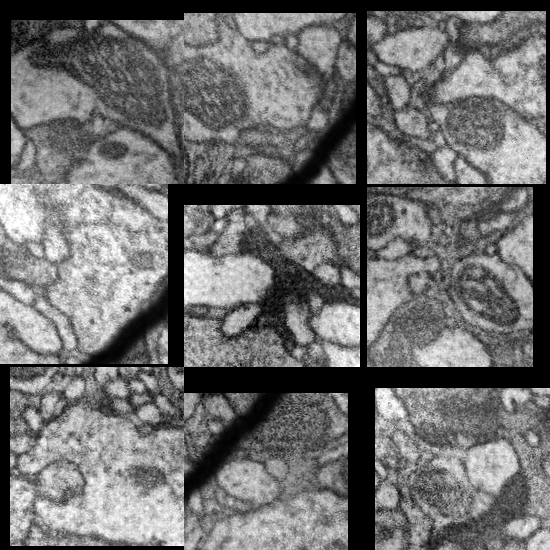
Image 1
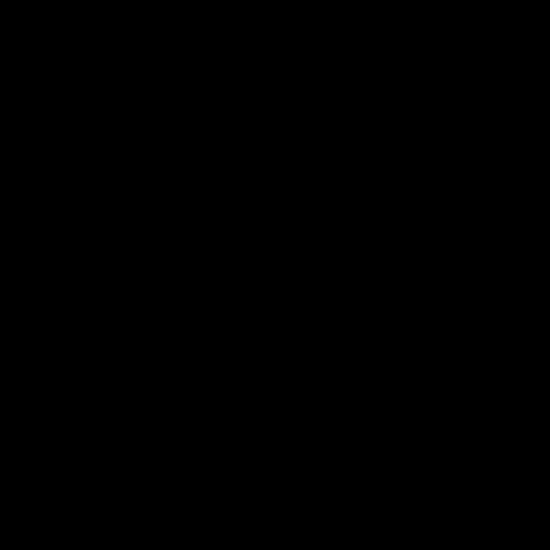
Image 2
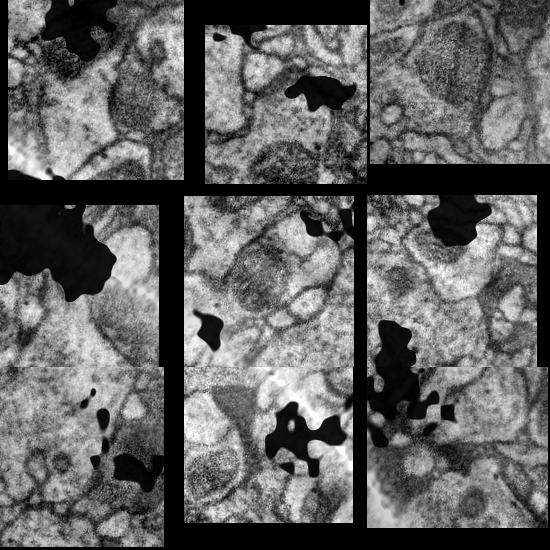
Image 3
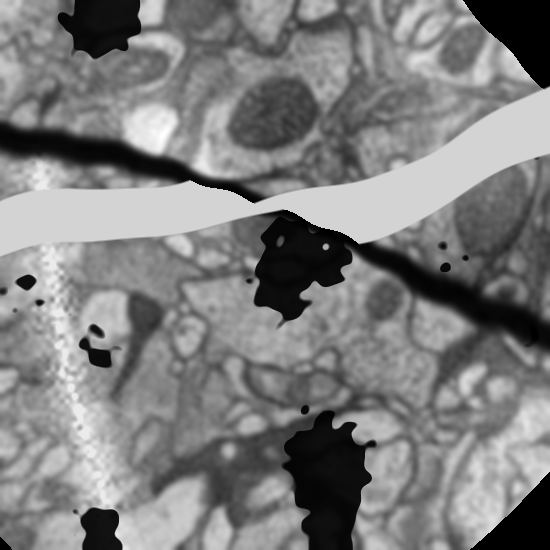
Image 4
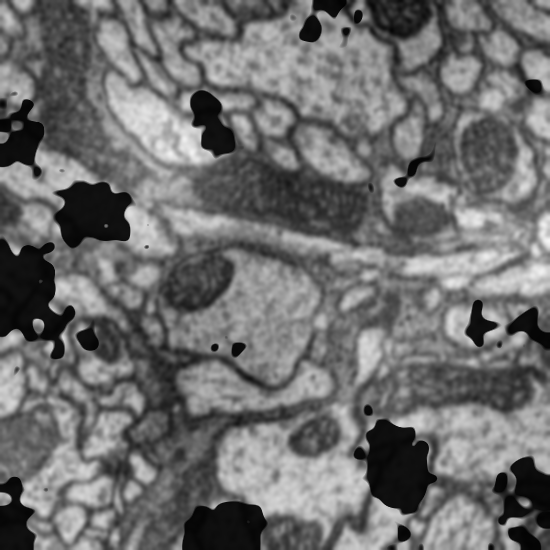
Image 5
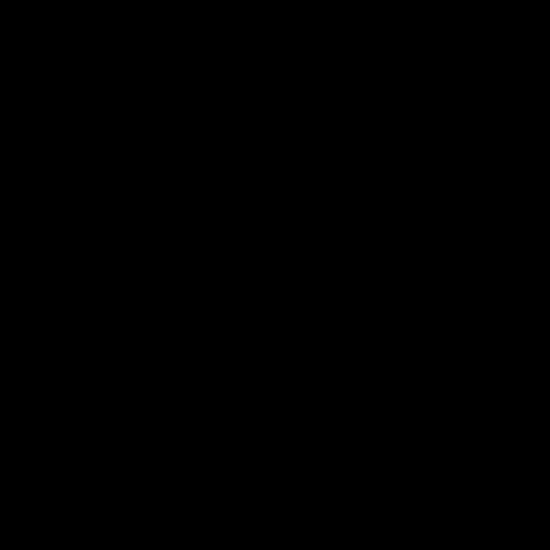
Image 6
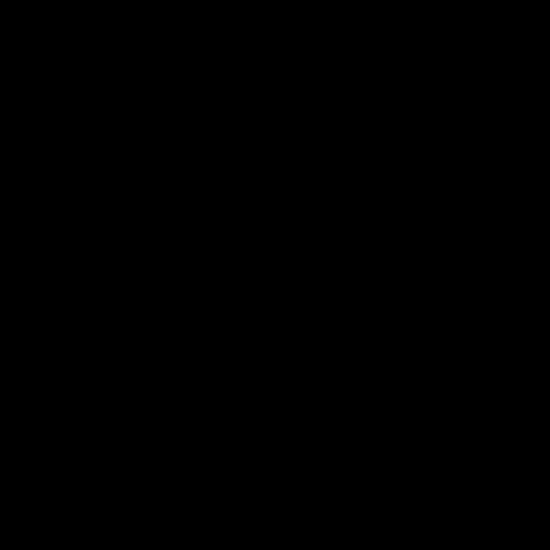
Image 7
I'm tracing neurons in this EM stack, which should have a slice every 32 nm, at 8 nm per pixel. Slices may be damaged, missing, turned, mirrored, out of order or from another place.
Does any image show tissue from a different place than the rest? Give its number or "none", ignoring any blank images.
5

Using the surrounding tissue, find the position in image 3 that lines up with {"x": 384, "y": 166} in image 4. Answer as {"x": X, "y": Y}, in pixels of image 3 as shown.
{"x": 379, "y": 121}

